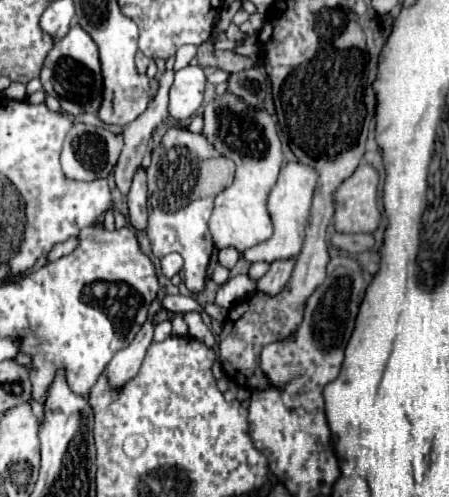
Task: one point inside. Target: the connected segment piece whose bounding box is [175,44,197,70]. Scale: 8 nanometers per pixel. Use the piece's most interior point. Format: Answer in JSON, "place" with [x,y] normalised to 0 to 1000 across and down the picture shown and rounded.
{"place":[416,105]}

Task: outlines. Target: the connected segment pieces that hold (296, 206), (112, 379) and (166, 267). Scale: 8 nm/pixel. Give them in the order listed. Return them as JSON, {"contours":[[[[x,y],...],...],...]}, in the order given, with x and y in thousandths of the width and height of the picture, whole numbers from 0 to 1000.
{"contours":[[[[644,326],[626,338],[621,362],[617,362],[612,378],[604,382],[599,406],[595,406],[595,423],[599,423],[599,435],[608,443],[608,475],[599,479],[599,487],[590,483],[586,491],[572,491],[572,495],[546,503],[541,519],[550,519],[555,527],[604,531],[612,523],[644,523],[644,519],[666,515],[670,495],[675,495],[675,479],[679,479],[679,451],[688,439],[702,366],[706,366],[706,346],[697,338],[684,338],[679,330]]],[[[327,644],[327,652],[310,664],[301,684],[278,704],[265,704],[252,716],[252,724],[238,736],[238,769],[252,785],[274,781],[274,773],[283,773],[305,757],[323,708],[336,692],[336,680],[341,680],[341,652],[336,644]]],[[[394,507],[372,511],[372,515],[359,519],[359,543],[363,543],[363,551],[367,551],[372,559],[390,555],[394,547],[403,547],[403,539],[408,539],[408,519],[403,519]]]]}

